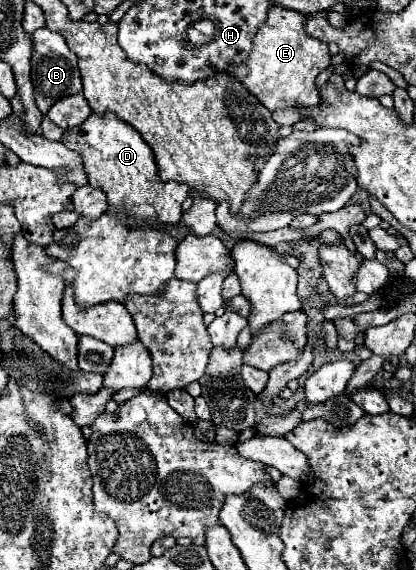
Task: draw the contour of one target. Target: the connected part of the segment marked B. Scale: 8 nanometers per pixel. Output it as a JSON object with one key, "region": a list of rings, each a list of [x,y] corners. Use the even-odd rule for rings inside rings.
{"region":[[[40,28],[32,36],[32,44],[34,44],[34,48],[32,48],[34,96],[36,96],[38,110],[42,114],[46,114],[56,100],[62,100],[66,96],[82,92],[82,80],[80,80],[80,70],[78,70],[76,56],[74,56],[74,52],[68,48],[66,40],[58,32],[52,32],[48,28]]]}

